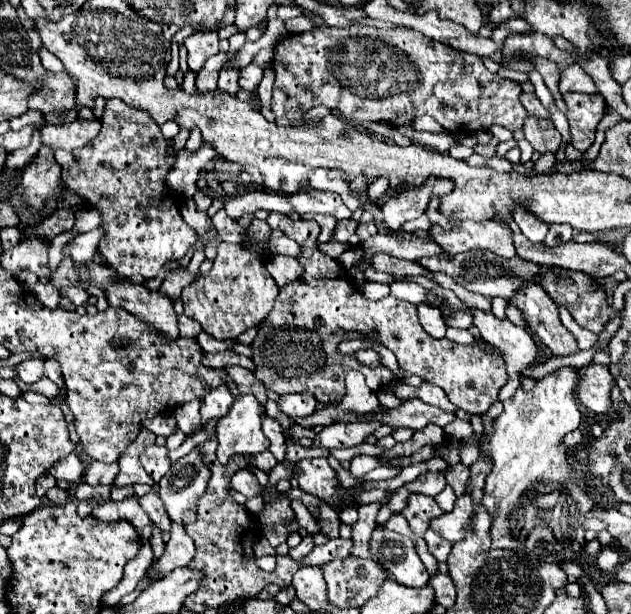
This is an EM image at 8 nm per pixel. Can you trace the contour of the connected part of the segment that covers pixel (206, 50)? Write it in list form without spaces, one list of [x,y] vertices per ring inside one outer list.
[[[208,31],[208,33],[194,33],[184,39],[184,45],[188,49],[188,65],[192,71],[200,71],[204,61],[212,55],[218,53],[218,33]]]

